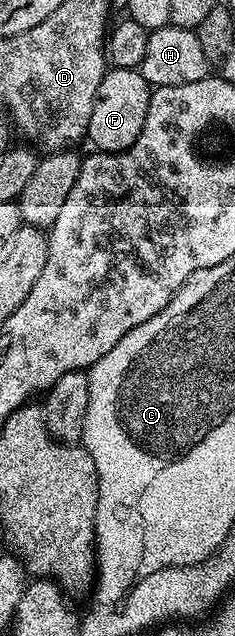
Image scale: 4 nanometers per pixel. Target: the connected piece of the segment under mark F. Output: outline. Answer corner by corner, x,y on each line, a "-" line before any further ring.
110,67
96,89
96,101
92,105
92,117
88,121
86,134
99,152
127,151
140,137
144,129
144,117
148,117
151,86
142,76
141,70
133,67

